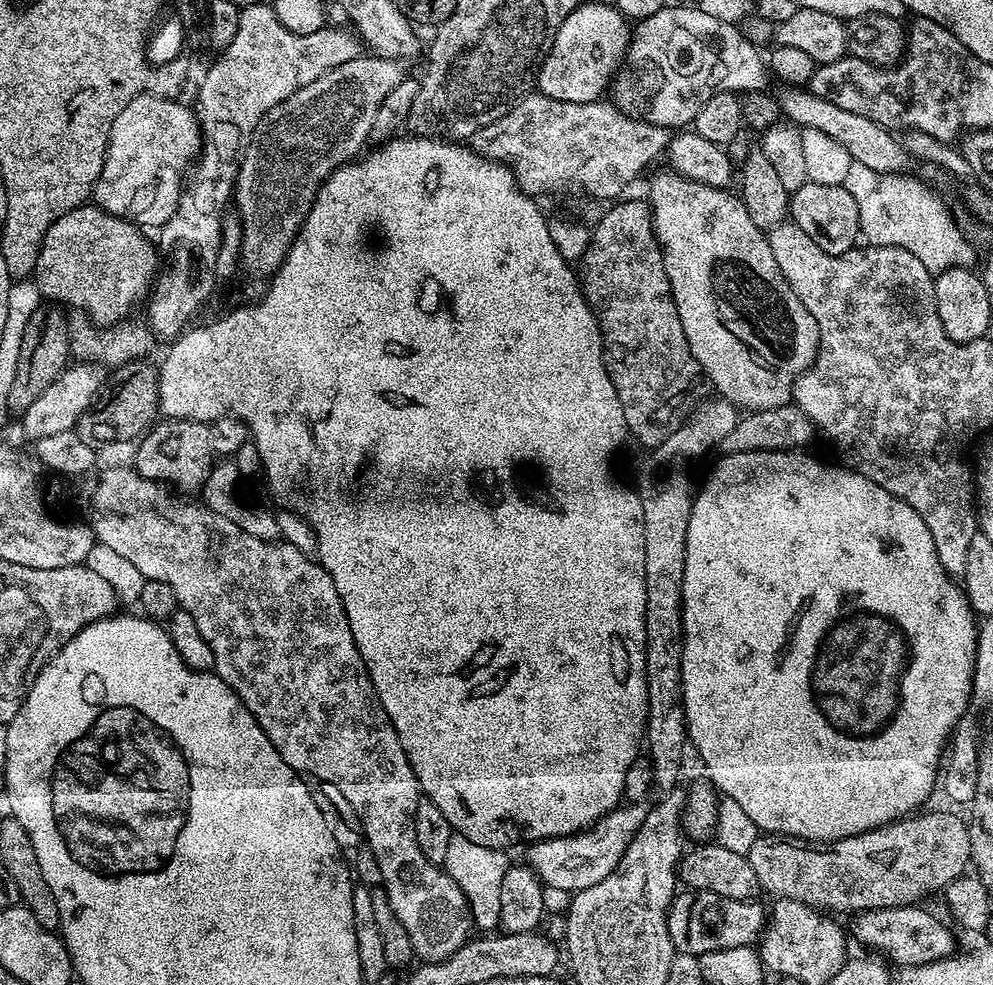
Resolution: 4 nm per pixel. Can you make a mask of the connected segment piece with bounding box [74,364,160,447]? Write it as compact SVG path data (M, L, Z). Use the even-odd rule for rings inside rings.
M154 364L138 367L106 404L100 408L98 406L96 409L88 409L82 414L76 423L75 434L91 447L95 447L96 442L110 444L139 439L152 426L159 413L159 385L159 369Z

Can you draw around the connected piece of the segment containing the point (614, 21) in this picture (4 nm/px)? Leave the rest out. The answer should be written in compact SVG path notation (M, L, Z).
M586 2L578 6L562 22L560 35L540 64L535 82L539 95L549 96L558 102L579 104L600 100L620 71L628 55L629 43L629 21L611 3Z

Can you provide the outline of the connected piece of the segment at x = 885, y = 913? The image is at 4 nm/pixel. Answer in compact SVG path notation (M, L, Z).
M909 906L907 908L882 908L875 912L857 912L850 928L850 936L853 941L865 944L865 949L880 950L876 948L885 948L888 951L887 959L893 965L904 964L903 966L915 966L917 964L929 964L935 960L949 959L957 951L956 940L952 937L952 932L935 916L932 912L927 912L924 906Z

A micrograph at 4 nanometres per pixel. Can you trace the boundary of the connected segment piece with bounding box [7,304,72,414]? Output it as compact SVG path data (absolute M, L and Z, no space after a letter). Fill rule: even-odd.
M42 304L36 308L23 331L22 343L19 346L18 365L14 370L13 384L10 386L7 404L9 411L22 414L31 402L42 394L61 372L67 367L71 357L70 324L67 324L61 307L53 304ZM69 358L69 360L68 360ZM68 360L68 361L67 361Z

